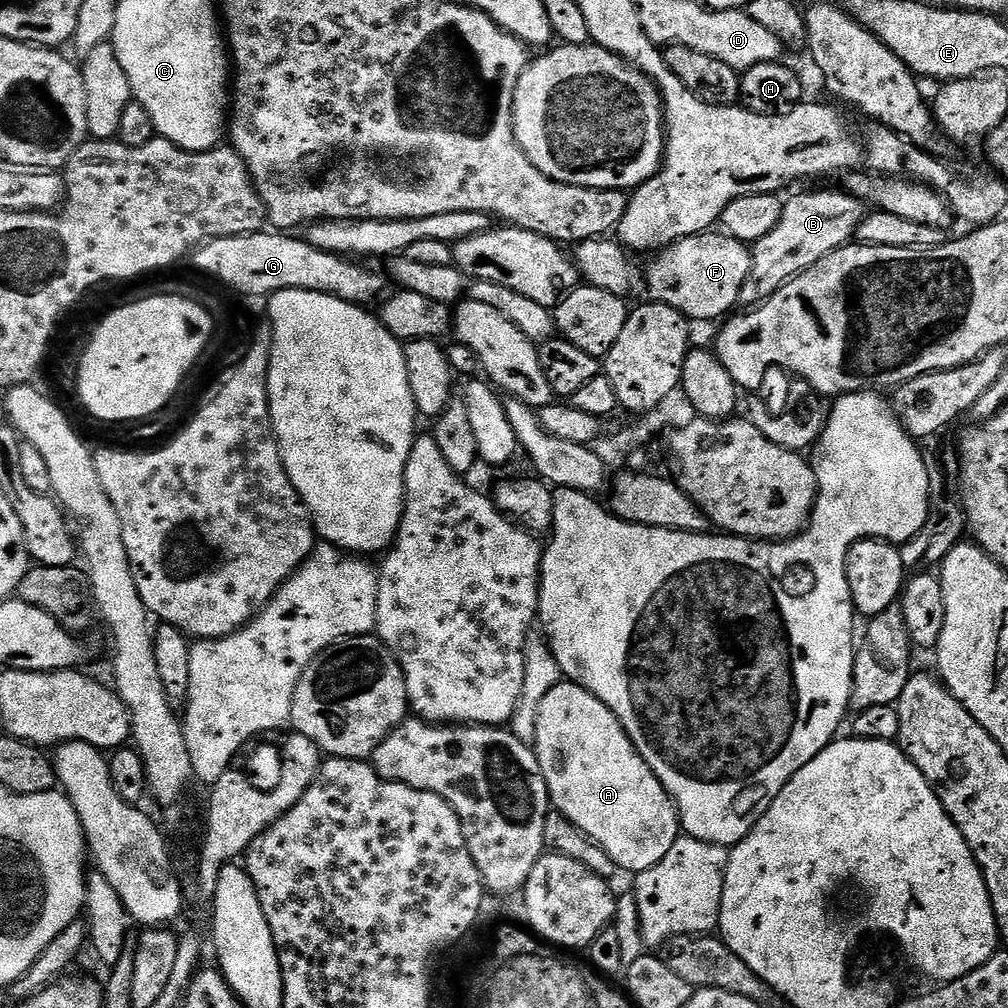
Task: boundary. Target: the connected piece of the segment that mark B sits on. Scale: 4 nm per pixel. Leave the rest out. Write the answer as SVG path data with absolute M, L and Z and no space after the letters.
M839 191L800 192L787 197L780 224L766 238L751 245L752 269L740 291L741 309L751 310L765 304L779 288L855 237L866 217L866 205L857 196Z

